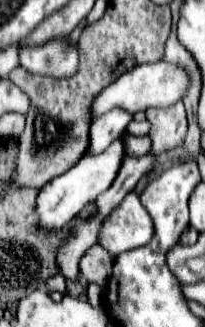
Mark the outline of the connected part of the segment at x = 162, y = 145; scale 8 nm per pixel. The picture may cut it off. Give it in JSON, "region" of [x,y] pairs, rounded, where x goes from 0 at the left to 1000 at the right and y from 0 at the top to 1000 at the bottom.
{"region":[[[854,315],[805,333],[717,333],[717,370],[737,376],[737,468],[776,474],[893,437],[912,407],[912,358],[893,315]]]}

